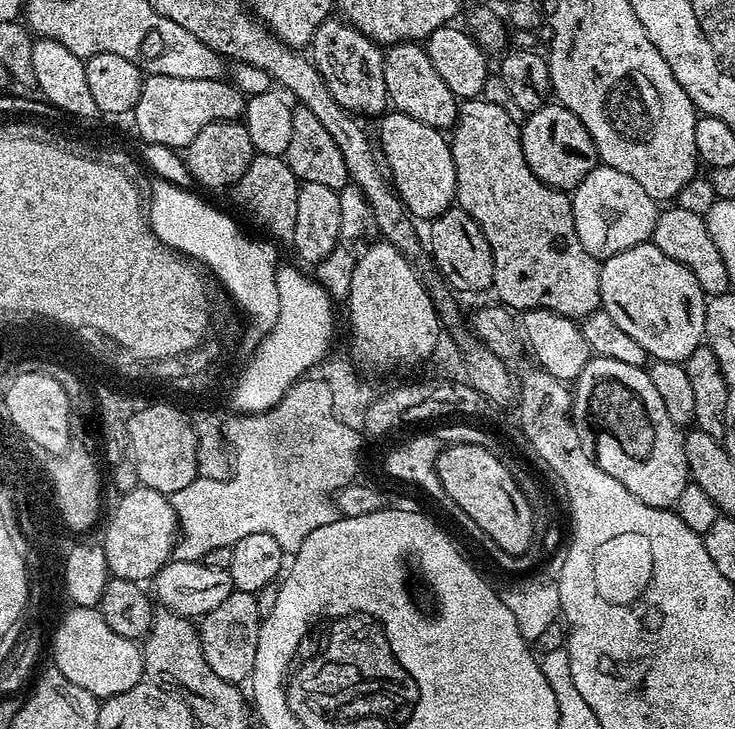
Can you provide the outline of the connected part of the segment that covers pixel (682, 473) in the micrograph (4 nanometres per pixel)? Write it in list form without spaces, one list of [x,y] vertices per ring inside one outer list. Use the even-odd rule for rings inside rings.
[[[593,356],[574,381],[572,421],[596,465],[606,470],[610,478],[618,478],[618,482],[622,482],[622,486],[626,486],[634,498],[655,508],[672,508],[675,505],[676,499],[690,482],[684,449],[685,433],[681,425],[675,424],[670,414],[666,414],[666,405],[662,403],[662,397],[644,368],[617,362],[614,358]]]

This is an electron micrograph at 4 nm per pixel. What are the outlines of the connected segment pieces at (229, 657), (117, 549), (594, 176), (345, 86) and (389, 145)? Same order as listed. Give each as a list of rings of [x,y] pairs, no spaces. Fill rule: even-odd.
[[[232,591],[226,602],[210,610],[210,614],[199,617],[198,631],[202,642],[202,654],[210,670],[226,682],[243,685],[254,670],[254,654],[258,654],[258,634],[262,617],[255,595],[250,592]]]
[[[137,486],[129,493],[121,495],[119,499],[102,537],[109,573],[118,580],[151,581],[158,574],[158,570],[162,570],[162,566],[172,559],[172,549],[178,543],[178,525],[171,501],[158,490],[150,490],[143,486]]]
[[[600,164],[586,178],[582,178],[579,186],[572,189],[572,209],[574,210],[574,230],[578,230],[578,242],[582,242],[586,254],[590,254],[601,262],[614,258],[614,254],[622,254],[622,250],[630,250],[639,244],[649,243],[652,239],[652,231],[656,225],[658,215],[658,204],[634,182],[622,170],[614,170],[610,166]]]
[[[336,18],[326,19],[322,26],[318,26],[310,45],[310,59],[322,74],[330,94],[334,94],[334,102],[361,117],[379,117],[389,107],[384,54],[381,45],[351,24]]]
[[[395,110],[381,115],[378,123],[378,148],[386,156],[391,182],[404,207],[420,222],[431,222],[453,207],[456,198],[456,175],[449,137],[439,128],[426,126],[426,122],[418,122],[418,118],[410,118]]]

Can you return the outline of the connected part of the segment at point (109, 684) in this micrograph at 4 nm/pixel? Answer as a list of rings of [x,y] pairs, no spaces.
[[[72,606],[69,609],[52,636],[51,663],[58,671],[66,674],[70,682],[82,686],[82,690],[90,690],[90,694],[97,698],[122,694],[122,690],[130,690],[145,679],[144,653],[137,641],[114,634],[96,608]]]

